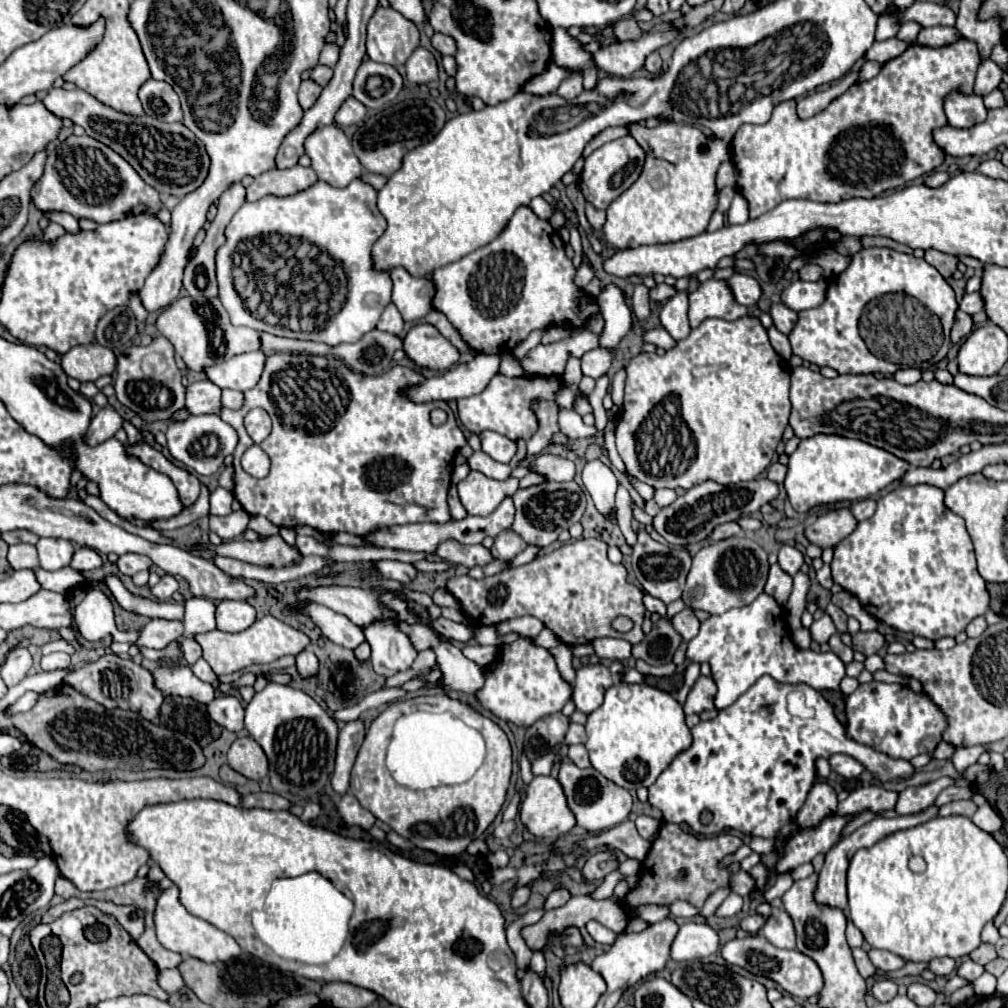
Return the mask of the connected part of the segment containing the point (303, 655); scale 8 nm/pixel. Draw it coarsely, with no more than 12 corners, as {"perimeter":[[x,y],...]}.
{"perimeter":[[307,647],[297,655],[301,679],[315,677],[319,659]]}

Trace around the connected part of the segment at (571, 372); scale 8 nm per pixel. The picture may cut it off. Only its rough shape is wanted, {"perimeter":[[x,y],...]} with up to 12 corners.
{"perimeter":[[571,355],[563,373],[565,385],[577,389],[583,373],[579,359]]}

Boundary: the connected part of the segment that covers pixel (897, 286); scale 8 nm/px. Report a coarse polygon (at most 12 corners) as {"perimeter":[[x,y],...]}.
{"perimeter":[[853,255],[793,353],[837,373],[929,369],[957,299],[925,259]]}

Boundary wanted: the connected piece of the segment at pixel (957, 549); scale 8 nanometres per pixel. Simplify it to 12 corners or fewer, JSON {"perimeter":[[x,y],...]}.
{"perimeter":[[943,489],[883,493],[835,547],[833,581],[933,641],[985,615]]}

